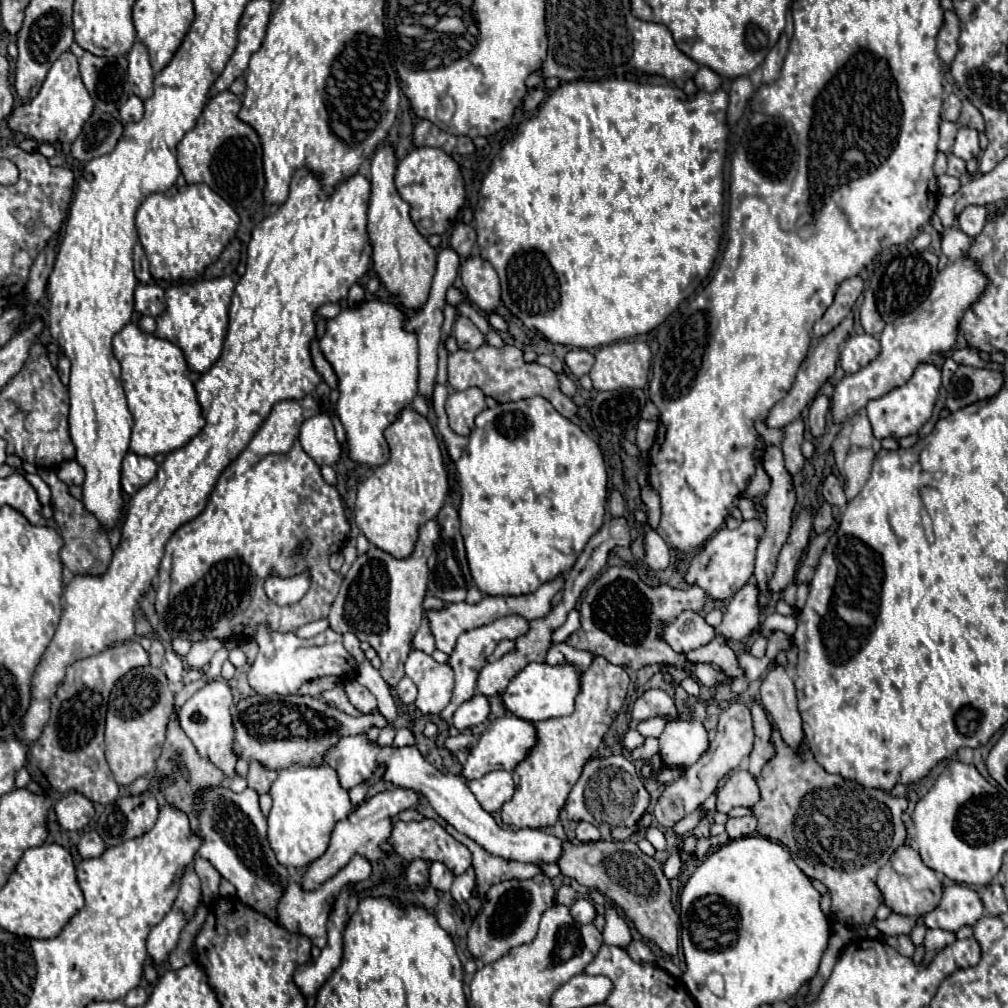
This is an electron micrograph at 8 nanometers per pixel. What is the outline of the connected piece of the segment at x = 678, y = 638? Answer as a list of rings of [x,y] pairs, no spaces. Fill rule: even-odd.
[[[683,611],[673,625],[663,629],[663,637],[673,651],[685,653],[689,649],[709,643],[715,635],[713,627],[709,627],[703,617],[693,611]]]

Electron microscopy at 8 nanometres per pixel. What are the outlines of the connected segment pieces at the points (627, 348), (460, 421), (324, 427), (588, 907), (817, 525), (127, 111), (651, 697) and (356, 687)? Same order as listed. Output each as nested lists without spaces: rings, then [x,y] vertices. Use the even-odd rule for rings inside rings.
[[[619,341],[605,345],[595,351],[595,365],[589,373],[593,387],[597,391],[613,391],[613,389],[643,389],[649,379],[651,367],[651,349],[641,341]]]
[[[477,387],[455,391],[453,395],[447,397],[445,409],[449,415],[449,427],[457,435],[467,437],[473,429],[473,419],[485,409],[485,395]]]
[[[319,413],[311,419],[307,419],[301,425],[299,443],[303,451],[317,463],[317,465],[333,465],[339,459],[341,447],[335,439],[333,423],[327,415]]]
[[[577,899],[577,901],[569,907],[569,911],[571,911],[571,917],[573,917],[575,921],[579,921],[579,923],[591,923],[593,917],[595,917],[595,907],[593,907],[593,903],[587,901],[587,899]]]
[[[823,503],[823,505],[819,507],[819,511],[815,513],[815,517],[813,517],[813,529],[815,529],[817,533],[823,533],[825,529],[831,527],[831,523],[833,523],[831,505],[829,505],[829,503]]]
[[[131,95],[119,109],[121,113],[121,119],[123,123],[133,123],[133,121],[139,121],[143,117],[143,101],[135,95]]]
[[[649,689],[635,701],[631,715],[635,721],[645,721],[645,719],[657,717],[657,715],[673,715],[675,717],[677,707],[675,707],[675,701],[665,691]]]
[[[357,681],[349,683],[349,685],[345,687],[345,691],[347,691],[349,701],[351,701],[359,711],[369,713],[369,711],[375,711],[375,709],[377,709],[377,699],[373,697],[373,693],[371,693],[367,687],[359,685]]]

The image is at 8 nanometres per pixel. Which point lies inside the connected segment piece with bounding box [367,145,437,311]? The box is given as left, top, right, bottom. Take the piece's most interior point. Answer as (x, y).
(403, 261)

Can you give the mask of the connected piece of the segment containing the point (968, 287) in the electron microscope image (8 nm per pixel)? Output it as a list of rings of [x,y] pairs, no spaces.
[[[963,257],[959,263],[949,263],[937,277],[937,283],[933,287],[933,291],[929,293],[929,297],[909,315],[903,315],[903,317],[897,317],[893,323],[887,323],[879,341],[881,341],[881,353],[875,361],[871,361],[869,365],[865,365],[863,369],[859,369],[857,373],[849,373],[845,375],[837,385],[835,385],[835,393],[833,393],[833,399],[831,399],[831,419],[833,423],[843,423],[847,419],[847,409],[849,409],[849,417],[853,417],[859,409],[863,409],[871,399],[879,399],[883,395],[887,395],[891,389],[899,387],[899,385],[905,385],[913,373],[913,369],[919,365],[919,363],[925,363],[929,361],[929,355],[931,353],[947,353],[955,339],[957,339],[957,323],[963,315],[963,311],[973,305],[977,301],[977,297],[983,293],[987,285],[987,279],[985,275],[979,271],[977,263]]]

